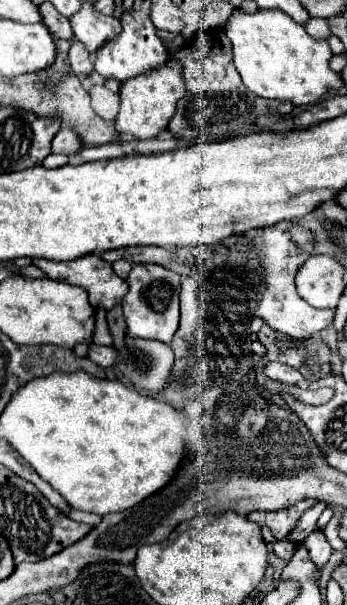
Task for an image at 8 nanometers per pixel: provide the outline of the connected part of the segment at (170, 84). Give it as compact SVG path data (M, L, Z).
M171 51L171 59L161 67L155 69L147 75L139 75L129 79L127 83L121 85L121 105L119 105L119 115L115 119L115 129L117 133L131 135L137 141L145 139L157 139L163 129L167 129L177 101L183 97L183 77L181 77L181 65L173 57L175 51Z

